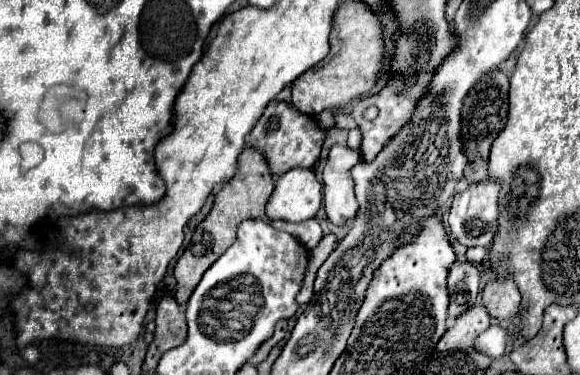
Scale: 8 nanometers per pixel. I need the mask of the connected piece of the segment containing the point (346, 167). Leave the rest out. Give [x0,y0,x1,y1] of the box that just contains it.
[323,144,361,226]

